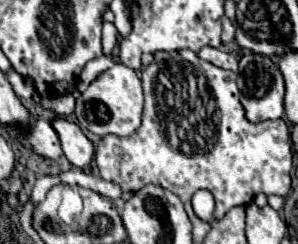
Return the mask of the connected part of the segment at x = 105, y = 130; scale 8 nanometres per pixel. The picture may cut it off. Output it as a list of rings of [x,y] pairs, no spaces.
[[[116,62],[112,68],[98,74],[98,78],[92,80],[90,86],[80,94],[80,98],[76,100],[74,114],[80,128],[88,128],[92,134],[130,136],[140,126],[142,104],[144,104],[144,94],[138,74],[132,68],[124,66],[122,62]]]

